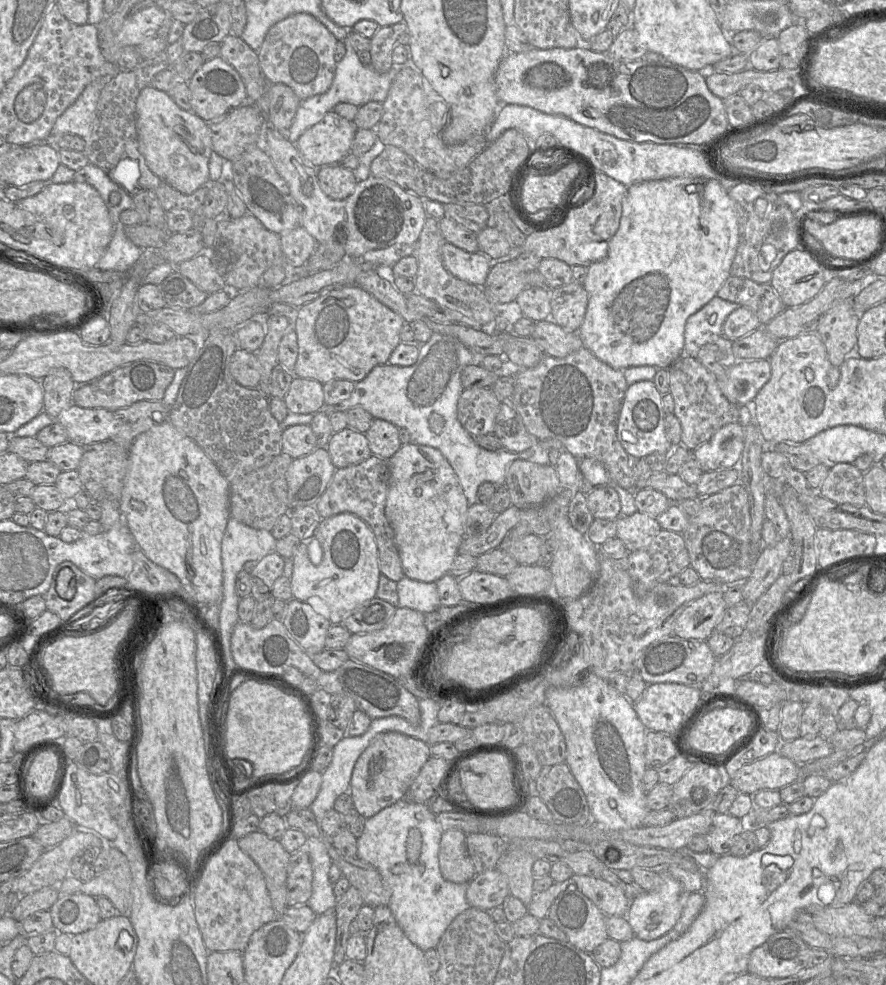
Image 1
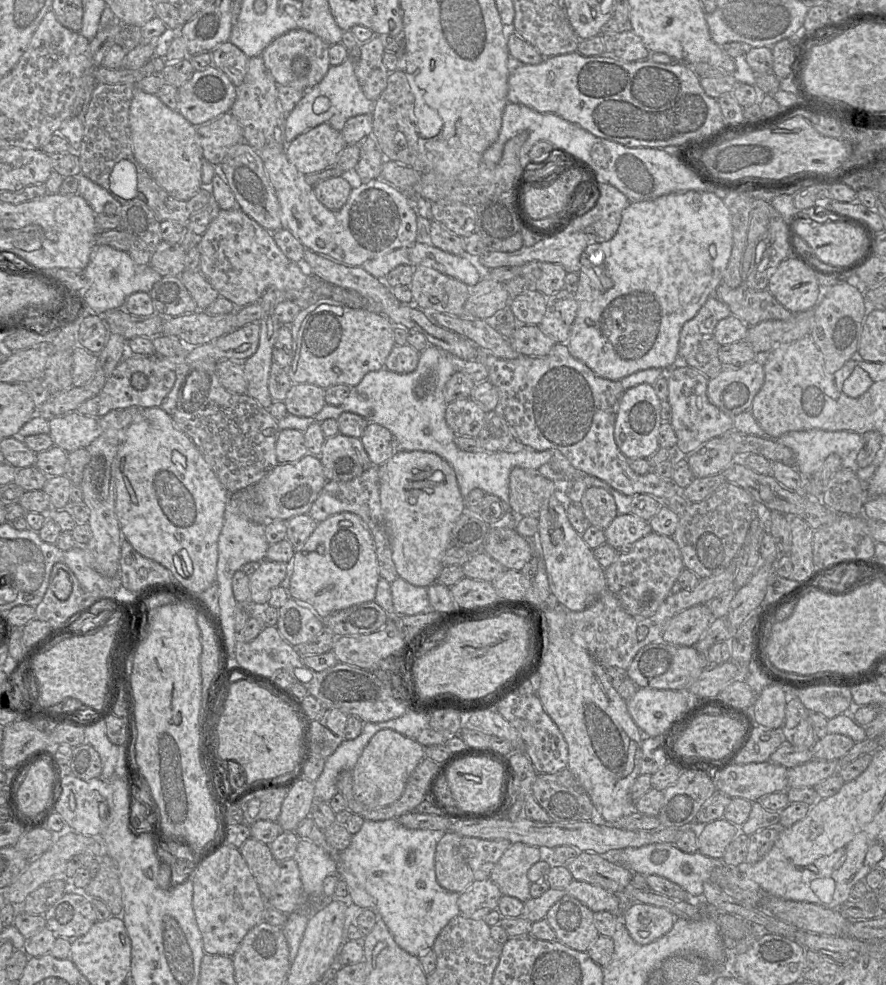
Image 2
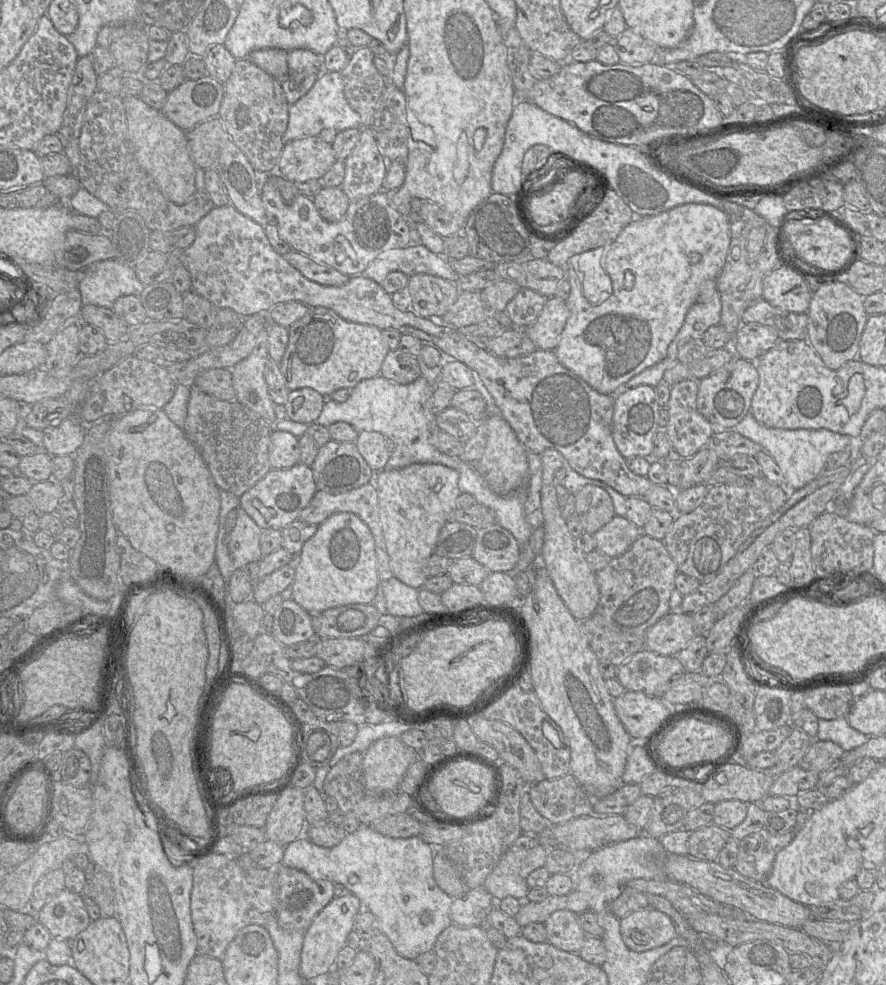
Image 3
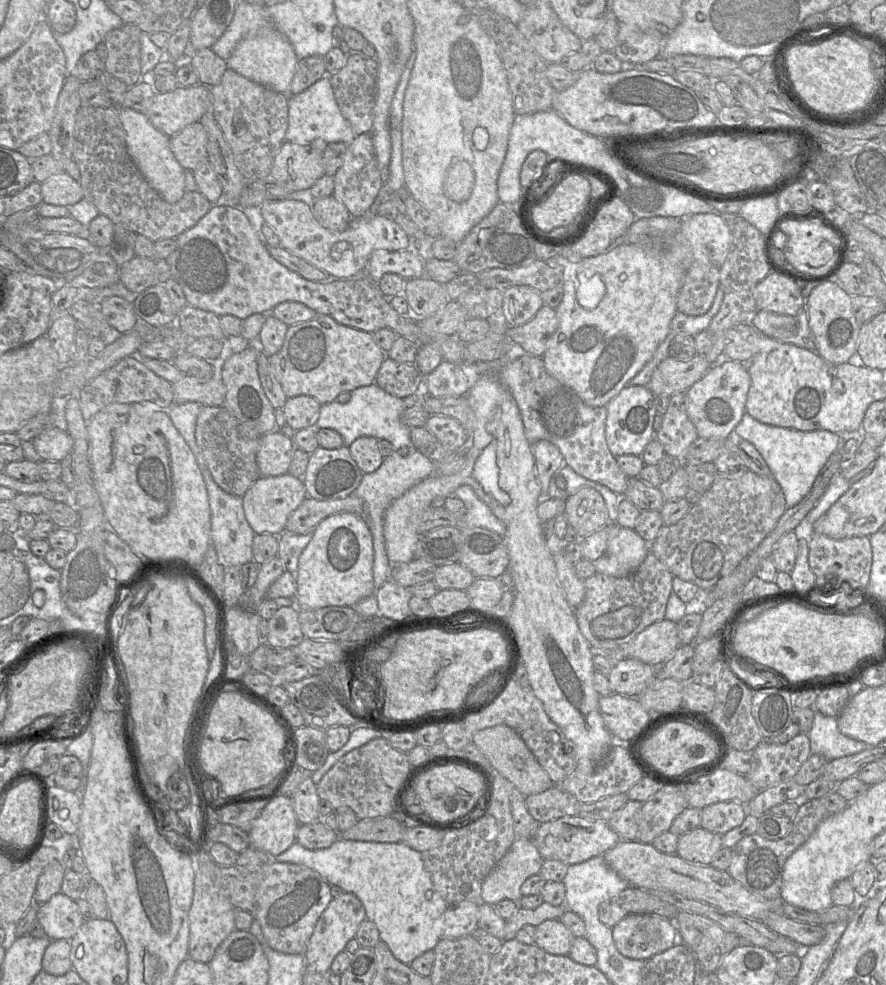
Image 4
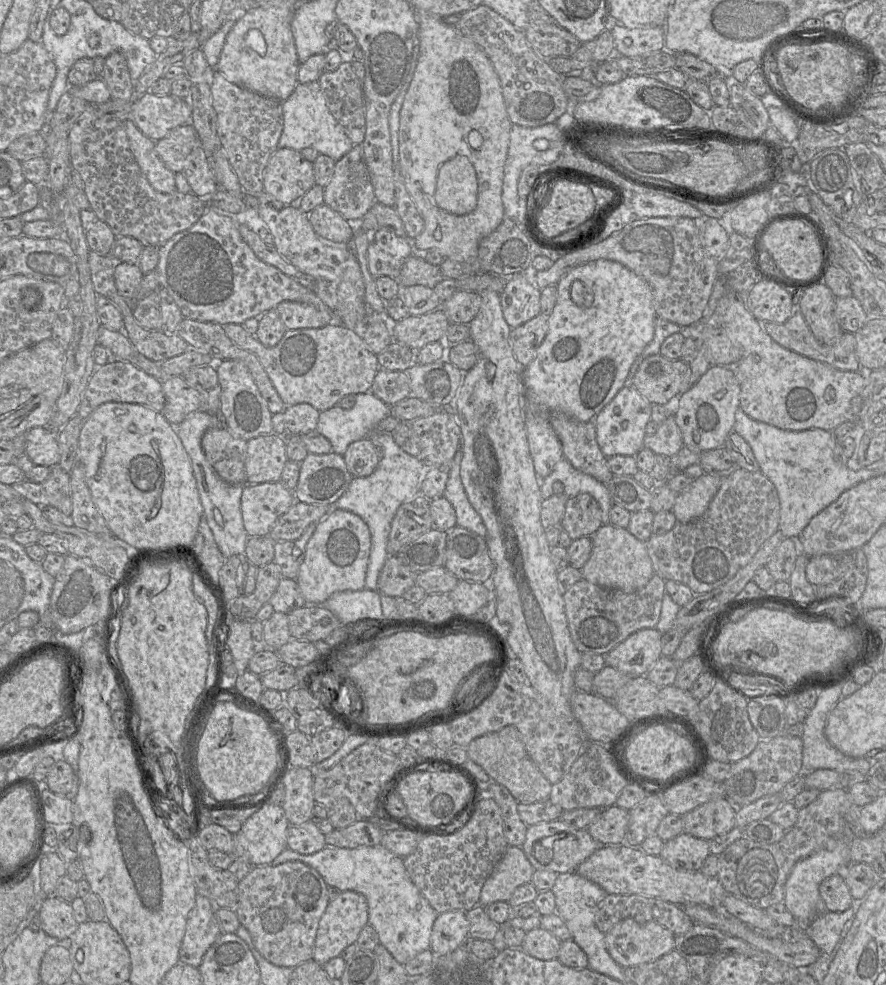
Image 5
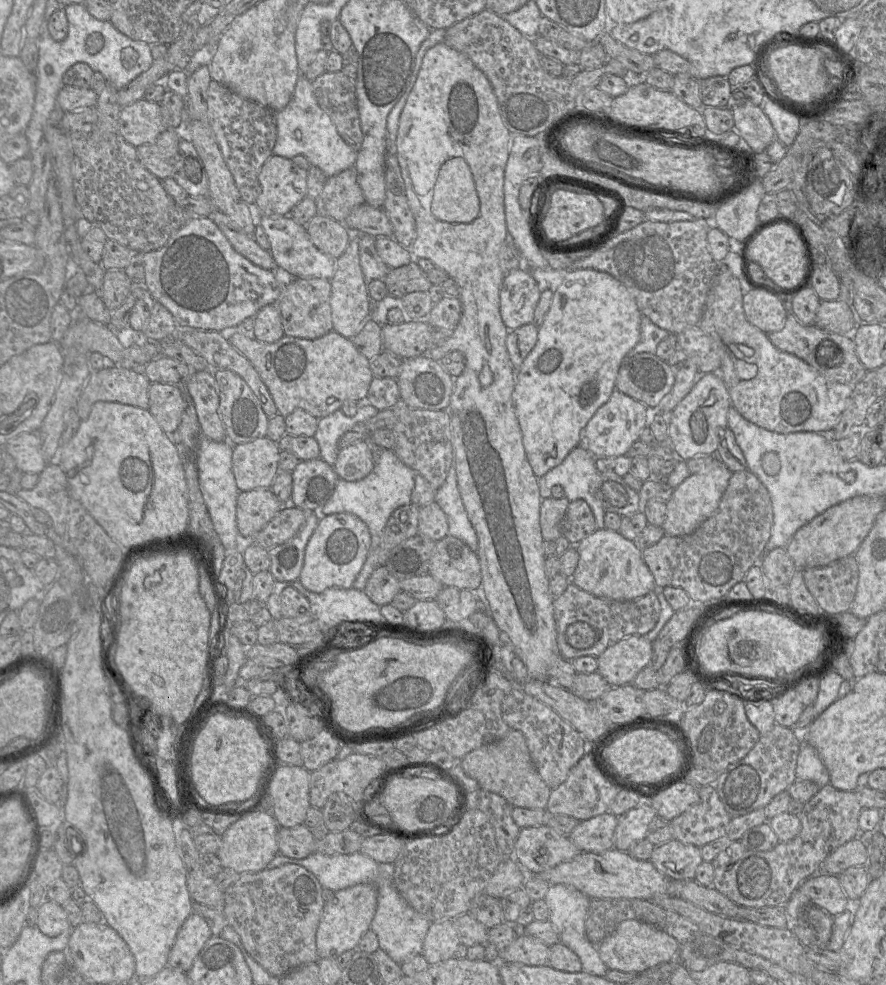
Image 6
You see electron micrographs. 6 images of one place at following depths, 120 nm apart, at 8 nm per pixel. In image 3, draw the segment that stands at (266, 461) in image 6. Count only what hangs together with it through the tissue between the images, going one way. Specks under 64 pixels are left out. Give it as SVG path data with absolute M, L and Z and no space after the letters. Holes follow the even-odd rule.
M273 431L269 442L269 462L274 470L291 468L300 463L299 441L286 431Z

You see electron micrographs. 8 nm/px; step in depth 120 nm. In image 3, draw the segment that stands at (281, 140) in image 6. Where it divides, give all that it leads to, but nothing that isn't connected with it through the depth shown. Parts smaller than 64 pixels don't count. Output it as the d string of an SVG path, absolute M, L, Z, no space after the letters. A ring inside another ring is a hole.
M322 71L312 88L306 95L301 97L295 103L289 105L289 120L286 132L283 135L283 142L286 144L296 139L303 139L312 136L318 136L324 129L334 129L337 132L343 130L361 127L361 119L347 102L344 95L344 83L340 72Z

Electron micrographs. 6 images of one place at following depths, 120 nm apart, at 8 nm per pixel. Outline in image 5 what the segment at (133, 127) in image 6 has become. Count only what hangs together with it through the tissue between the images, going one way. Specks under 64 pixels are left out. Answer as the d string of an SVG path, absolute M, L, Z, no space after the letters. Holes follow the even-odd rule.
M147 92L134 98L128 119L146 137L157 142L176 127L190 123L189 98L185 100L172 94L156 96Z

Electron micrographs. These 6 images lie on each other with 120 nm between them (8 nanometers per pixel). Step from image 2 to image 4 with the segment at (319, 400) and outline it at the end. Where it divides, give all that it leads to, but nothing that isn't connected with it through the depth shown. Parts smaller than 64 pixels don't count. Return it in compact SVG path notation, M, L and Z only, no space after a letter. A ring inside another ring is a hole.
M300 395L287 398L283 406L286 424L298 431L300 429L316 427L320 416L321 404L313 397Z

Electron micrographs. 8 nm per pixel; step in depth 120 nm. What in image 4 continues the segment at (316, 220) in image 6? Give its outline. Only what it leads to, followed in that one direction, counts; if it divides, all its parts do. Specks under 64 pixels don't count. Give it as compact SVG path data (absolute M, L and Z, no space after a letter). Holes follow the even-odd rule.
M333 195L316 199L312 213L322 227L337 232L347 229L353 220L345 205Z

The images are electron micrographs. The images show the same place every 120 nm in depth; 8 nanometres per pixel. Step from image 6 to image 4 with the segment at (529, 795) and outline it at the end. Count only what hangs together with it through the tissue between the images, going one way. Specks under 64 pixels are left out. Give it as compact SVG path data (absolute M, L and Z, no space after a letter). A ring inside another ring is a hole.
M499 724L476 731L471 741L485 755L492 768L509 780L524 796L541 793L554 785L519 734Z

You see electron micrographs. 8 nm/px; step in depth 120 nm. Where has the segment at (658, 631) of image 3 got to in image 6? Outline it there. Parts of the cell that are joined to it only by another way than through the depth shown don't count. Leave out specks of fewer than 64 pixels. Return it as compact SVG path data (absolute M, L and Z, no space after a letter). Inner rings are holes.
M642 635L623 638L597 657L597 672L611 687L632 683L636 675L649 665L653 642Z

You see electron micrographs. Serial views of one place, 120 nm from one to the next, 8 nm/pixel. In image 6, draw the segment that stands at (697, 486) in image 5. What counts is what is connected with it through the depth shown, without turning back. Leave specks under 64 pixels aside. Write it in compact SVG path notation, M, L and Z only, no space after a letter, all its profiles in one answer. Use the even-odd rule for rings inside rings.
M717 464L707 472L691 474L677 486L666 502L666 519L662 525L667 536L684 536L693 533L718 509L720 500L728 486L732 472L723 464Z

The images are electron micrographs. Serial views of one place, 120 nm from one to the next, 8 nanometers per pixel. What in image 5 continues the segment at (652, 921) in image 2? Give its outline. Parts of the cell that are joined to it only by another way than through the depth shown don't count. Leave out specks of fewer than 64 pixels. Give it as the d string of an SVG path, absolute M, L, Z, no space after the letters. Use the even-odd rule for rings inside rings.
M621 920L605 933L606 948L621 967L650 963L675 950L675 935L656 922Z

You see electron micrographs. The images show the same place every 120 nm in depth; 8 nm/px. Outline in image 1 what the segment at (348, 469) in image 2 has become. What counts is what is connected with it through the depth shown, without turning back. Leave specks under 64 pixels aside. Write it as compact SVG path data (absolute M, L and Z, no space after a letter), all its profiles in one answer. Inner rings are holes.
M351 428L334 432L326 448L336 469L357 465L373 455L366 435Z

